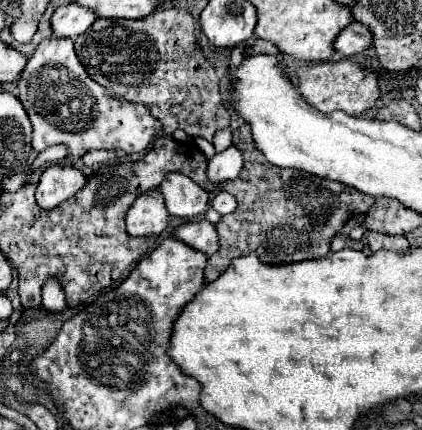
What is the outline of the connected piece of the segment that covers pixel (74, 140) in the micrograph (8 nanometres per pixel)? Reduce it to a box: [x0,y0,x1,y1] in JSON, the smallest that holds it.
[17,37,161,165]

